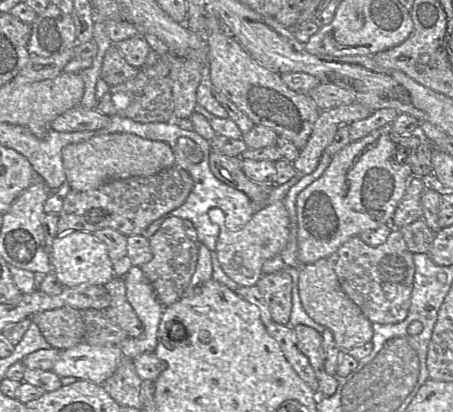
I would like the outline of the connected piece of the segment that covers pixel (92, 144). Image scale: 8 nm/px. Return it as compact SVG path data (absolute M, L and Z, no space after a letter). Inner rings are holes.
M109 133L86 141L67 144L62 149L66 181L71 190L88 191L111 179L147 177L175 165L174 153L166 142L144 139L130 133Z

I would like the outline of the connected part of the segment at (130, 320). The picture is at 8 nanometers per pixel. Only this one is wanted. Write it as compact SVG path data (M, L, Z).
M114 277L104 285L110 296L110 304L102 309L104 316L127 332L129 337L138 337L143 324L126 298L124 278Z

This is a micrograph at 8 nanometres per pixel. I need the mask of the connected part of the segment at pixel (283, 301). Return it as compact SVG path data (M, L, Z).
M287 269L263 274L257 284L267 302L272 320L278 324L289 324L292 310L292 277Z

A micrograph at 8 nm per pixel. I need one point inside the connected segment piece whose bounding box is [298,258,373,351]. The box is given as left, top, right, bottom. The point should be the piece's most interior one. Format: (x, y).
(322, 297)

